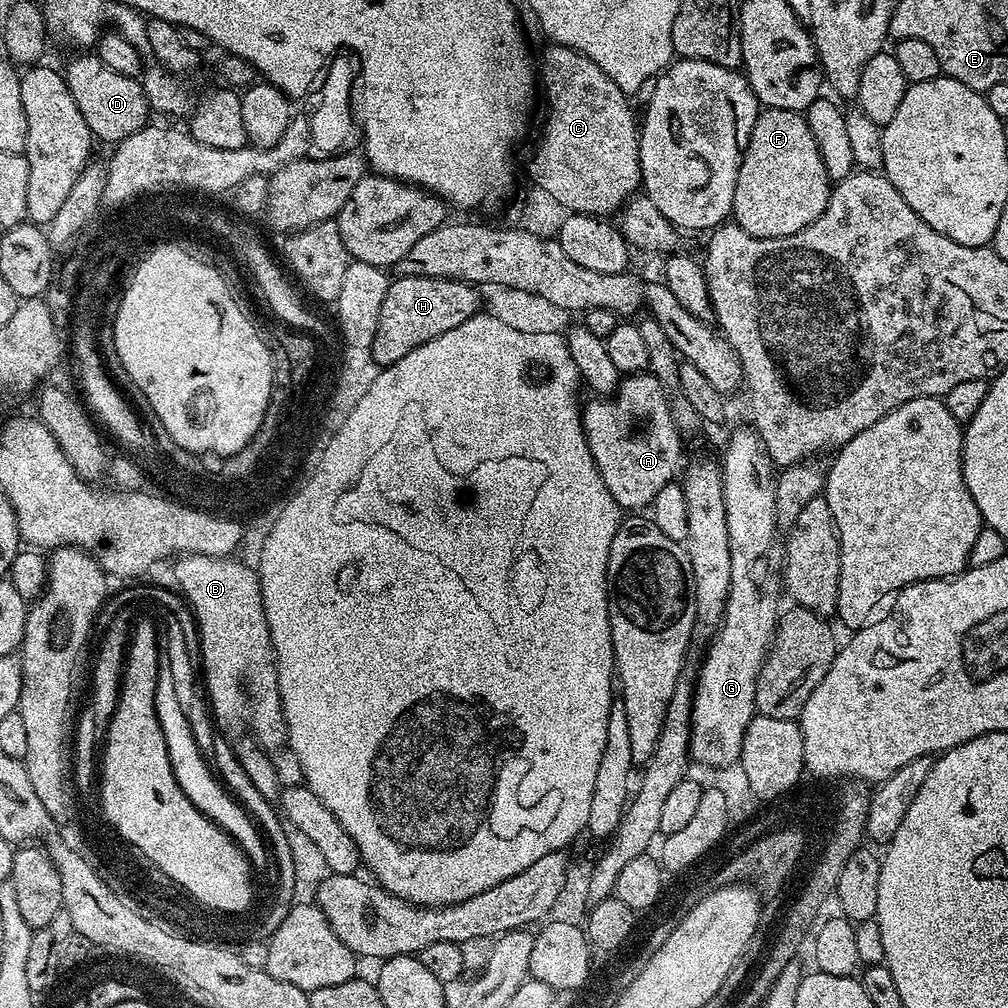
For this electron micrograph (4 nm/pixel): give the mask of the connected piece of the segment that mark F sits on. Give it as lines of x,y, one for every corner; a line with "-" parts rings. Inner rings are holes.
764,108
756,116
752,133
744,147
742,166
738,166
738,182
734,186
734,202
732,216
746,234
758,238
782,238
790,234
798,234
810,222
826,210
826,202
830,198
834,184
828,179
826,166
822,162
822,154
818,154
818,142
814,142
814,134
810,134
807,119
801,113
777,108

